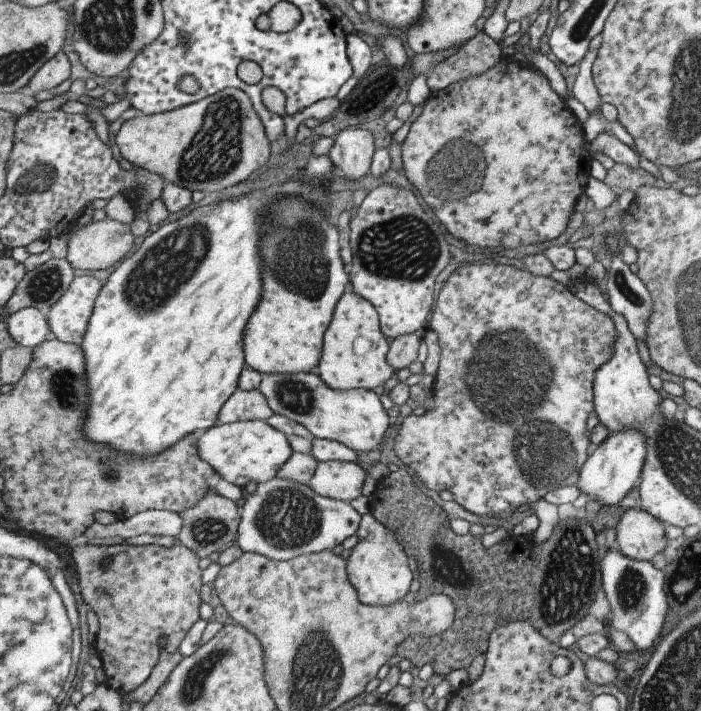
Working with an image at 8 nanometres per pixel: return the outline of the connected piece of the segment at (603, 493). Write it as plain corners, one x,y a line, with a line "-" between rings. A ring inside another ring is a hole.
628,430
623,432
615,432
615,434
607,435
607,438
600,445
595,446
595,450
587,456
583,466
579,468
577,474
577,482
575,486
579,490
579,494
586,495
586,500
594,500
600,506
611,506
616,504
638,484
639,474
643,468
643,460
645,460
645,434
641,430

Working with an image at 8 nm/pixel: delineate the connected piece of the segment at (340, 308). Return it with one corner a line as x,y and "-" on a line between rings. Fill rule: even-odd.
343,293
323,333
321,356
315,373
333,390
373,390
383,382
387,386
394,381
395,371
385,362
388,350
387,340
379,330
379,321
375,309
355,293

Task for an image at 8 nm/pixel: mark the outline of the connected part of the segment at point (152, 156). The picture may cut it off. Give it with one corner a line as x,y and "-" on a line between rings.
234,87
220,90
218,93
175,110
150,115
141,114
123,121
114,140
121,158
133,167
161,176
164,182
169,184
175,184
190,191
199,190
205,194
245,180
253,170
265,164
270,150
270,142
265,136
261,121
257,118
249,98

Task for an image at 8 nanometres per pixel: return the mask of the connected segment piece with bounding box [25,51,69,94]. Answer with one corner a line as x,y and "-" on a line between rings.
59,51
31,76
25,91
33,94
39,90
53,89
67,78
69,78
69,61
65,53

